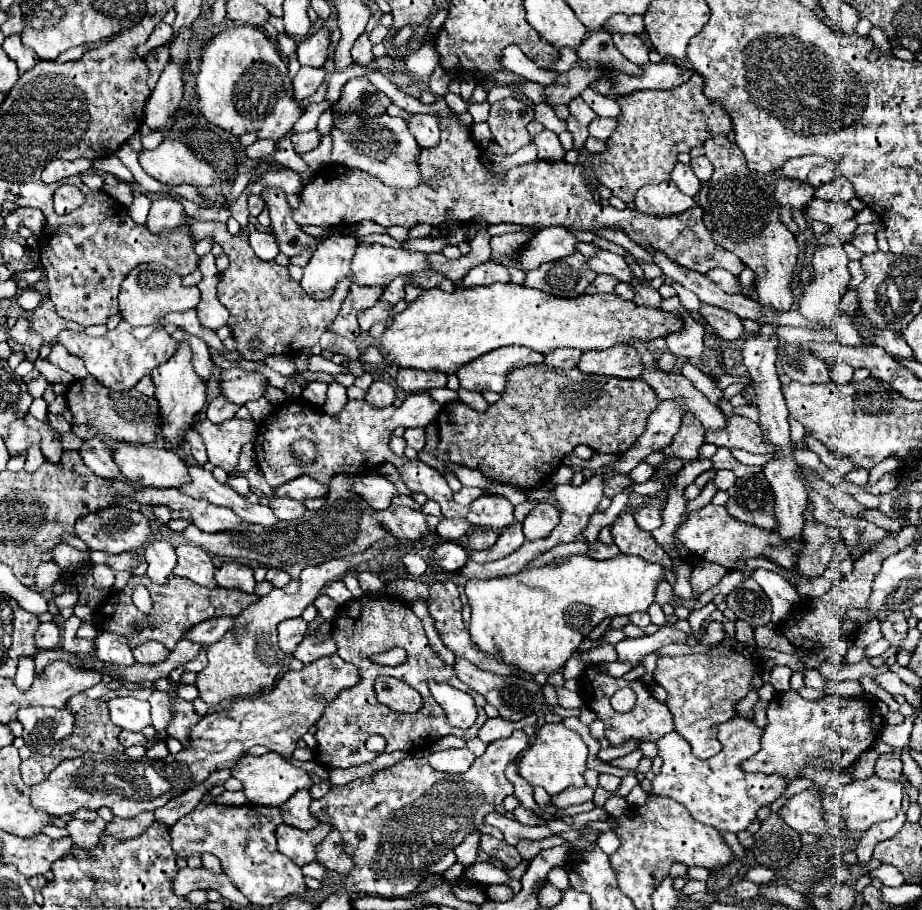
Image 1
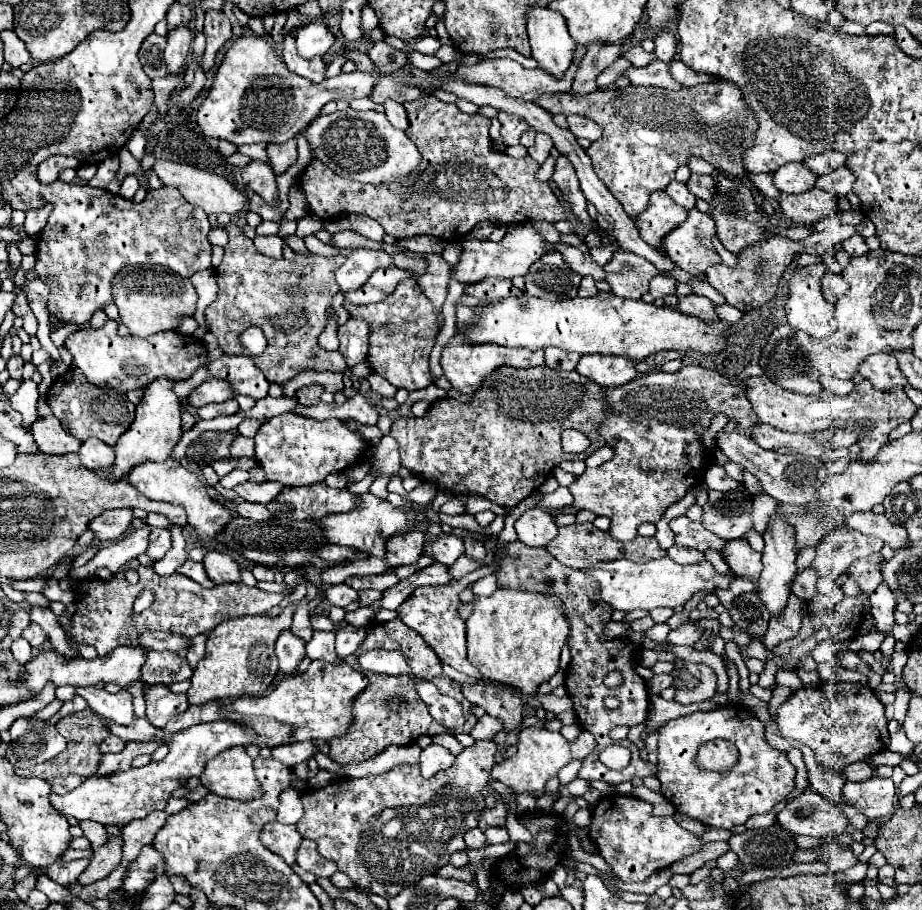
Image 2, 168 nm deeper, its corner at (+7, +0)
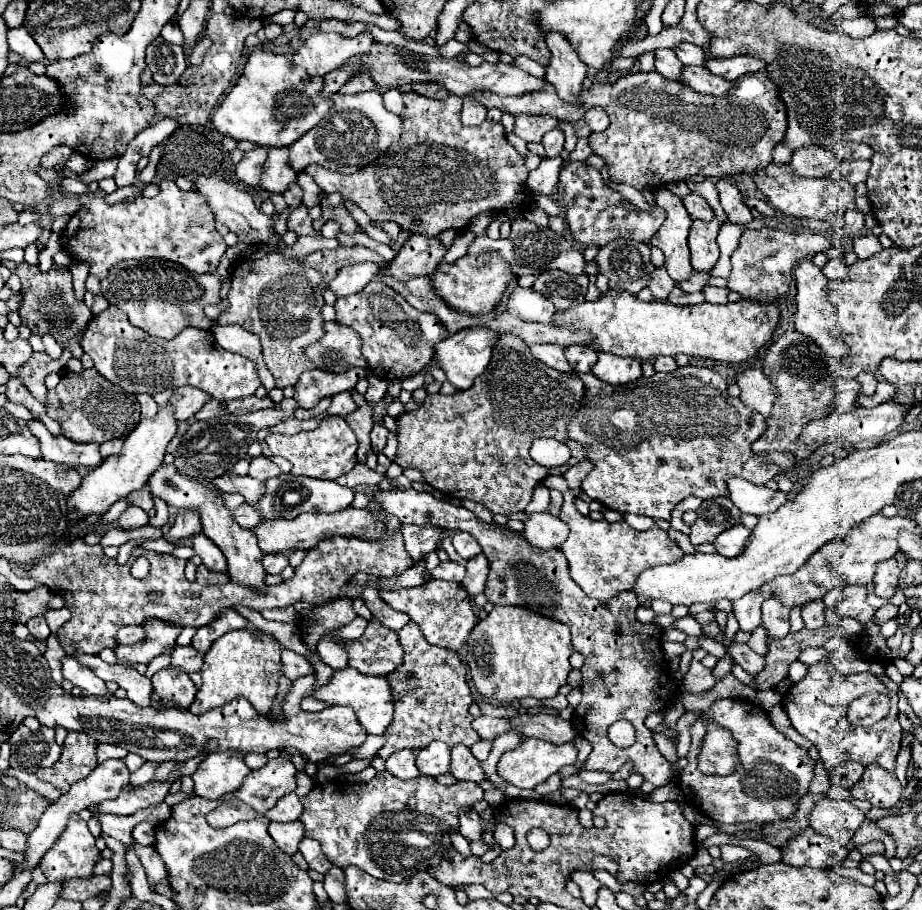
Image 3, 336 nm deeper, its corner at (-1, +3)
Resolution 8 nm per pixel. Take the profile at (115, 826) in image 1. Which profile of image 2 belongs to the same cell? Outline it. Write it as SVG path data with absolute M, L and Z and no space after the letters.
M108 835L108 841L102 847L94 849L94 857L90 859L90 865L84 869L84 873L78 877L82 885L90 885L94 881L106 879L122 859L122 837Z

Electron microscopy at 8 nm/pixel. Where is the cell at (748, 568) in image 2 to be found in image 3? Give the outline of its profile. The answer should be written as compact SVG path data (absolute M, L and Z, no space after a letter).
M736 524L736 528L728 528L728 532L722 532L720 536L716 536L712 544L716 546L718 554L732 558L744 550L748 538L750 538L750 530L744 528L742 524Z

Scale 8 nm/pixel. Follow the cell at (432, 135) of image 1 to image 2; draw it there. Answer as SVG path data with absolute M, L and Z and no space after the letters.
M388 99L388 101L384 101L384 109L386 109L388 121L390 121L396 129L402 129L402 131L408 129L408 113L406 113L406 109L404 109L400 103Z

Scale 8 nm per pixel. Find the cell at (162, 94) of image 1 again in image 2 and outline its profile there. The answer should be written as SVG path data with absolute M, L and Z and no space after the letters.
M176 27L166 37L168 37L168 45L164 51L164 59L166 59L168 75L178 75L180 69L184 69L184 65L188 61L188 51L190 51L194 33L190 27Z

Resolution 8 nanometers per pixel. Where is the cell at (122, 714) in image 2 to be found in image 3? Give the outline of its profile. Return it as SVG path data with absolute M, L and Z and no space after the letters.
M64 656L64 658L62 658L62 676L64 676L66 680L70 680L74 686L82 688L84 694L110 696L110 694L106 692L106 684L104 684L102 680L98 680L88 666L76 662L72 656Z

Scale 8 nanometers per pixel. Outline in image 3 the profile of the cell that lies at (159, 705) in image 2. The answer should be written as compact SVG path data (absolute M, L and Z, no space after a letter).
M180 668L158 670L152 676L152 684L154 684L154 694L152 694L154 708L166 708L176 704L182 708L190 708L198 690L194 682L188 678L188 674L180 672Z

